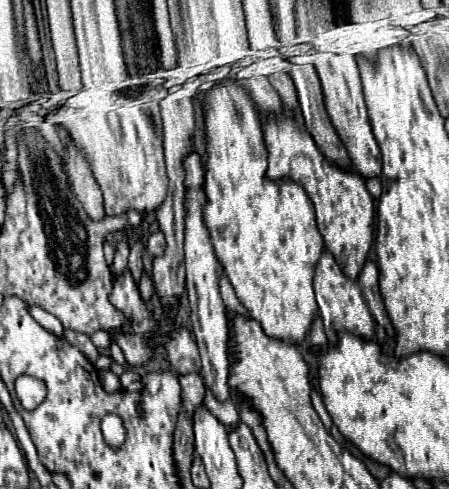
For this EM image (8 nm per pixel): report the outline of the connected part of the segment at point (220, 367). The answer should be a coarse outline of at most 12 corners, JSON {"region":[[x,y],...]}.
{"region":[[184,157],[184,263],[202,379],[228,389],[228,317],[204,225],[204,167]]}

